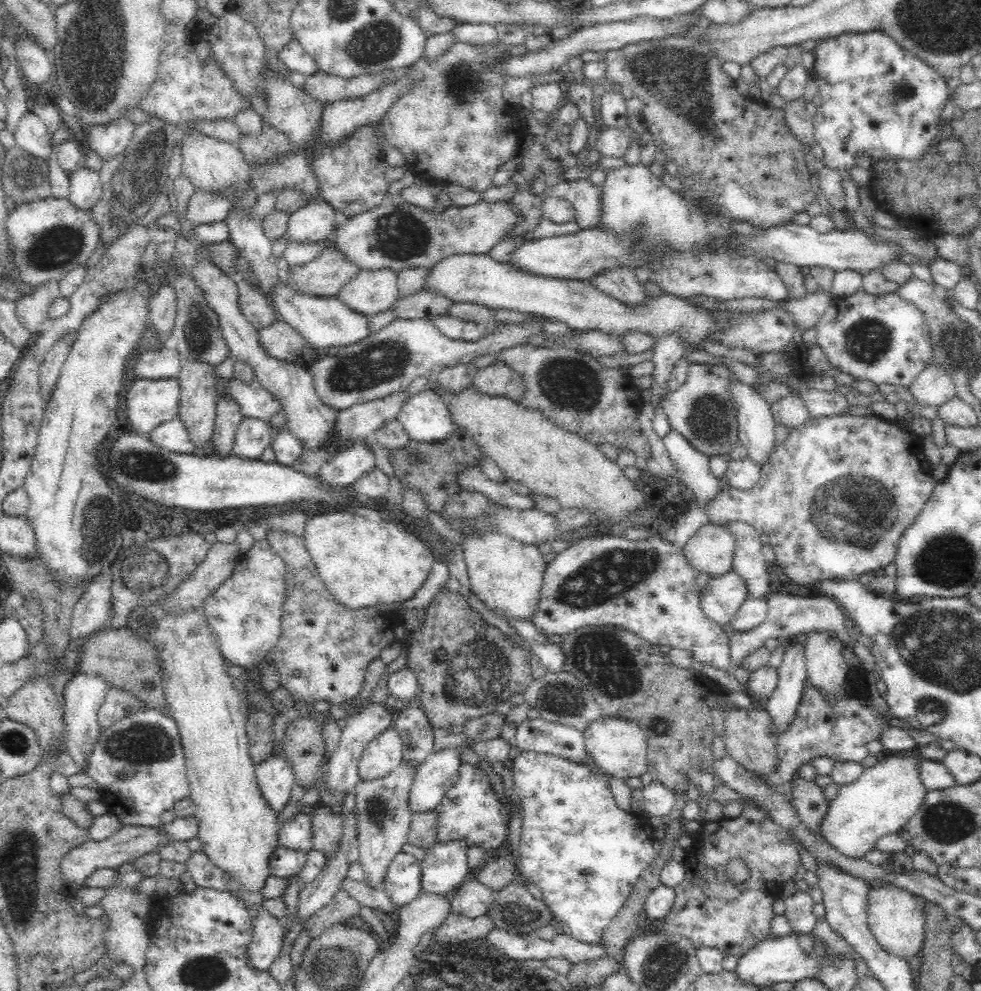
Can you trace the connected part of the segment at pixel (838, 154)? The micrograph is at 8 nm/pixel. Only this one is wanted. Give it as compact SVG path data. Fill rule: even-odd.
M871 30L868 32L849 32L842 33L835 37L828 37L825 40L820 40L814 48L815 62L813 65L815 77L818 84L818 92L823 99L822 106L812 109L812 118L814 126L815 141L824 151L823 162L826 167L843 173L852 167L858 166L857 158L861 156L869 157L874 161L890 160L899 158L900 160L920 160L923 153L930 150L929 145L933 140L940 135L943 129L940 123L940 116L948 103L949 90L947 89L946 79L934 70L927 62L920 60L911 50L904 48L899 42L896 42L891 36L879 30Z

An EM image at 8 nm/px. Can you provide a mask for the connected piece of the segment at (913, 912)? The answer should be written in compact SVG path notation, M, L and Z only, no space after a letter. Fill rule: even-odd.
M887 885L868 892L867 923L878 944L890 954L910 960L920 952L925 934L925 914L910 891Z

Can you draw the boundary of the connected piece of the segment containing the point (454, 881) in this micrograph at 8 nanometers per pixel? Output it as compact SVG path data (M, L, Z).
M461 840L437 842L420 861L420 886L424 894L452 894L472 874L467 866L467 846Z

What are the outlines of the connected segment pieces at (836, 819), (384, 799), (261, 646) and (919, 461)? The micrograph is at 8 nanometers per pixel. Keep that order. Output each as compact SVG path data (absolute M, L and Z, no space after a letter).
M891 756L874 766L863 768L862 774L851 783L842 784L836 796L828 801L828 812L820 824L820 836L849 858L860 859L885 834L898 833L922 806L926 787L920 779L922 756Z
M402 761L390 774L382 778L360 780L354 788L354 813L358 815L359 863L368 886L383 889L383 878L392 859L407 843L407 834L414 814L408 806L408 793L414 780L414 767Z
M263 539L261 541L255 541L252 547L245 552L246 558L242 559L238 566L232 571L232 576L228 578L221 586L213 592L213 594L203 602L203 610L204 617L206 617L206 623L208 623L208 627L210 627L210 631L214 633L215 637L218 639L218 645L220 645L220 651L222 652L222 656L226 660L228 660L234 666L240 666L241 668L254 668L256 665L259 665L260 662L266 657L266 654L273 650L273 647L278 643L278 638L281 635L281 621L283 616L283 605L285 601L285 595L287 592L286 589L286 572L287 568L284 564L284 561L277 556L277 554L271 549L269 542L267 539Z
M849 413L832 416L812 417L804 424L792 427L782 443L777 443L769 454L768 462L760 467L761 477L753 489L726 487L705 505L705 514L712 524L724 524L726 521L742 521L752 525L775 550L775 564L782 566L786 581L806 588L817 588L825 581L858 581L863 574L869 574L876 568L884 568L894 563L900 537L904 530L915 521L924 503L931 497L937 483L932 479L932 467L924 454L922 439L911 430L898 425L896 420L889 420L872 413L869 416L853 416Z

